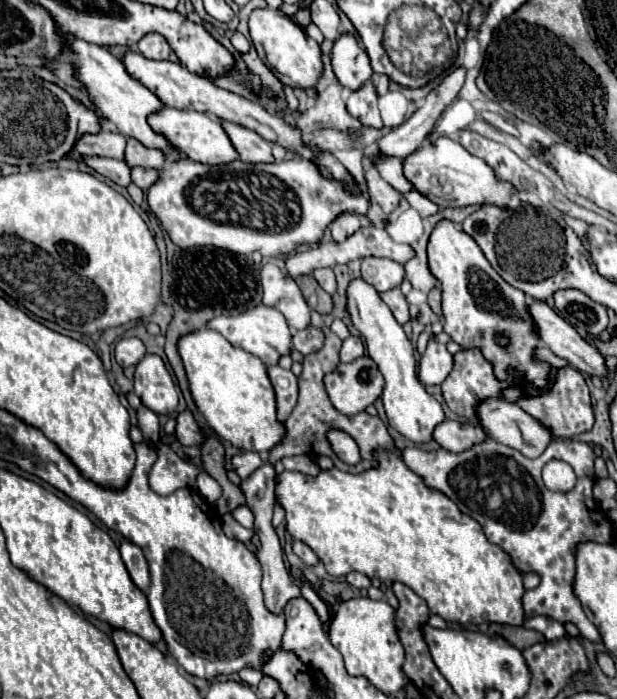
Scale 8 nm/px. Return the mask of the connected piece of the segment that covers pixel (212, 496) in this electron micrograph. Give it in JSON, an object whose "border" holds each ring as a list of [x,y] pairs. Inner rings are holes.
{"border":[[[202,471],[202,473],[196,477],[196,489],[198,489],[198,493],[202,495],[202,499],[206,499],[208,503],[214,503],[214,501],[222,495],[220,485],[218,485],[206,471]]]}

